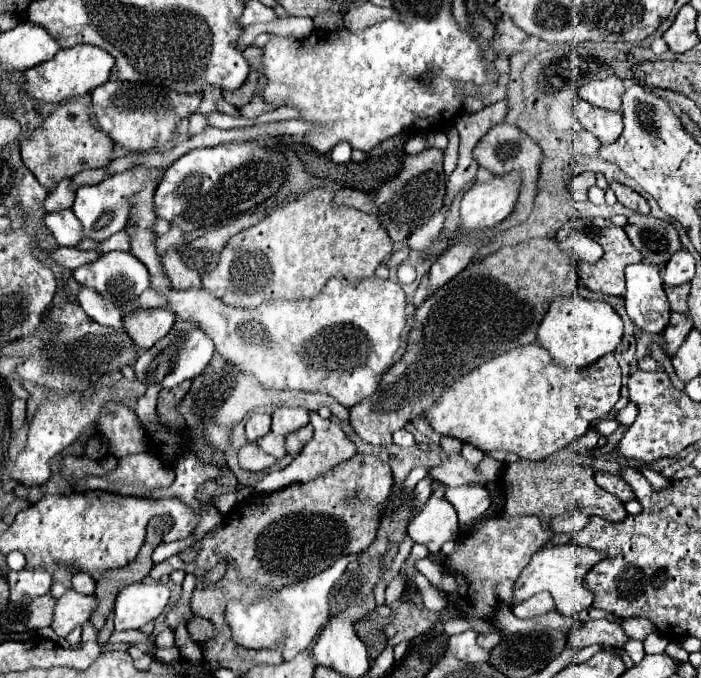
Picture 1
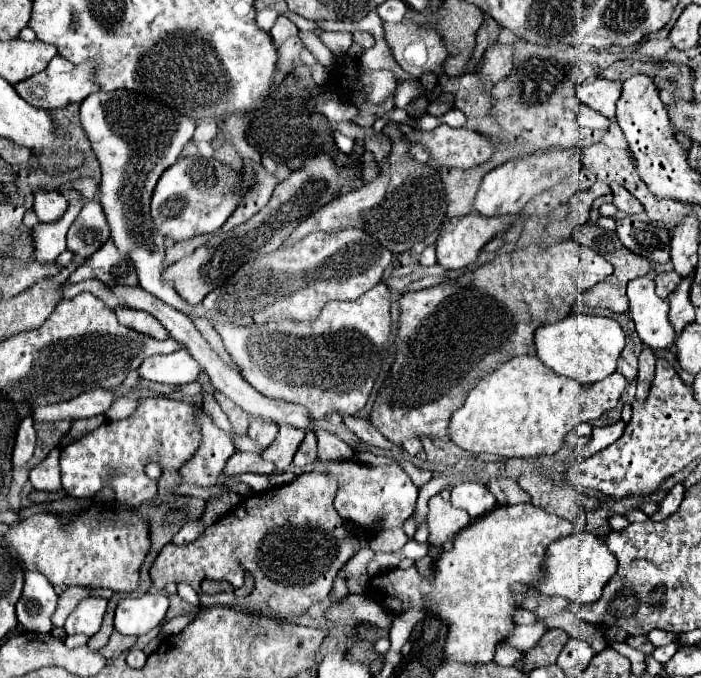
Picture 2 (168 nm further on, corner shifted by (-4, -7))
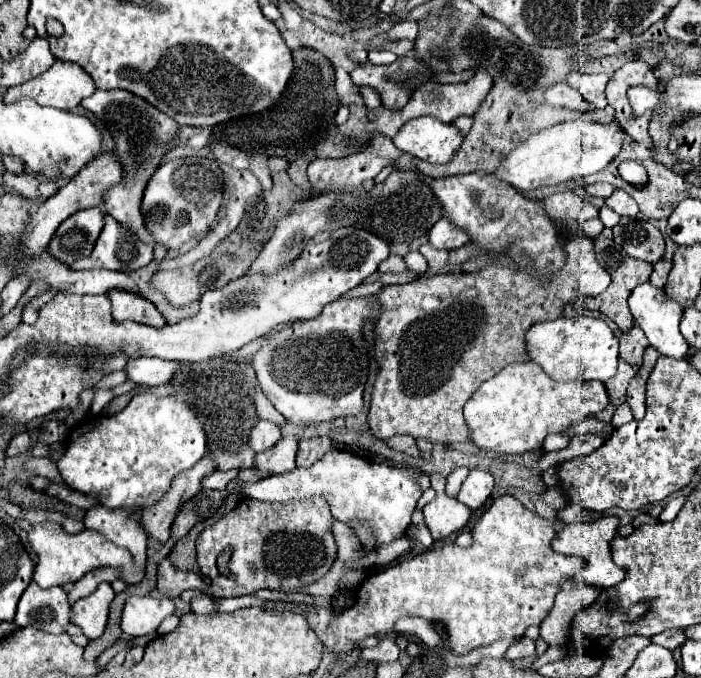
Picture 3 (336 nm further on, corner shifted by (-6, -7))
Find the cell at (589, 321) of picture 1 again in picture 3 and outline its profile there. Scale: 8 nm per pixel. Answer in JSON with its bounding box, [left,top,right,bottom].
[525,317,619,383]

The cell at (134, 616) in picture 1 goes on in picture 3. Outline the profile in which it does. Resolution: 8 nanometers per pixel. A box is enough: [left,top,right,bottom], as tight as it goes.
[121,595,175,637]

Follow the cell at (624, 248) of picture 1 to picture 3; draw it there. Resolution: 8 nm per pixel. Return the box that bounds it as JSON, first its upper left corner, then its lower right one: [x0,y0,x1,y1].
[579,237,653,331]

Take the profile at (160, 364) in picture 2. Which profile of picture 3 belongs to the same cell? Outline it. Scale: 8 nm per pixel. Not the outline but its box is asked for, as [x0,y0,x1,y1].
[125,357,177,385]

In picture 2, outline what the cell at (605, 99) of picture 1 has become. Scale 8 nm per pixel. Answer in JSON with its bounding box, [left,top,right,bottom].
[577,79,621,119]

